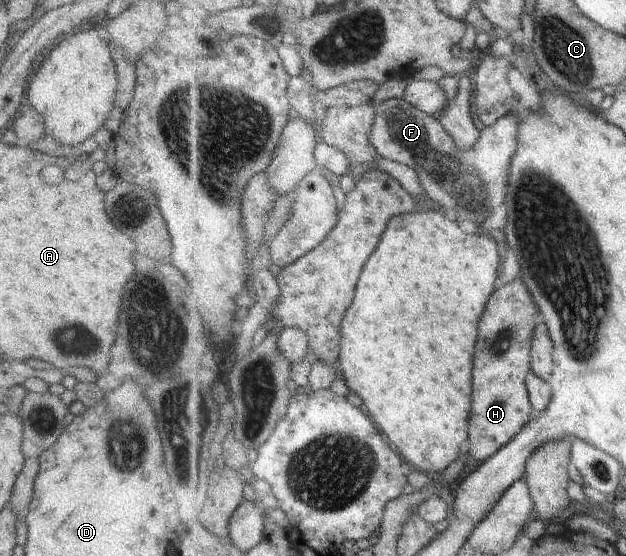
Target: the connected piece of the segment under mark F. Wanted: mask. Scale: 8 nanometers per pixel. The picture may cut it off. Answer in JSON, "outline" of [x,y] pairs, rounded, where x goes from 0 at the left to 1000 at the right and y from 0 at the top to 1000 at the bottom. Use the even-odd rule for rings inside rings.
{"outline":[[[618,178],[599,194],[601,219],[593,239],[593,254],[612,284],[626,290],[637,290],[660,304],[668,313],[674,338],[681,354],[698,362],[711,372],[714,383],[728,379],[732,396],[740,397],[746,406],[752,406],[752,397],[778,397],[788,390],[794,376],[807,371],[810,347],[813,345],[813,326],[816,324],[816,300],[823,286],[823,275],[829,268],[829,212],[824,205],[802,210],[791,225],[775,228],[770,236],[764,261],[752,272],[736,272],[730,264],[725,246],[714,236],[711,225],[700,209],[685,207],[682,201],[663,192],[650,178]]]}

